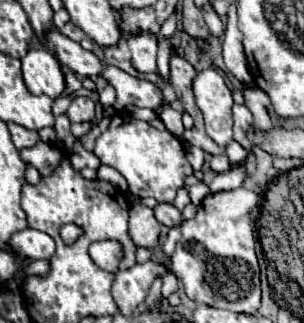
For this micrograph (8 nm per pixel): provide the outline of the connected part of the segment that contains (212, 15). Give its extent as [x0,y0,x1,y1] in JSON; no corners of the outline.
[202,2,225,37]

